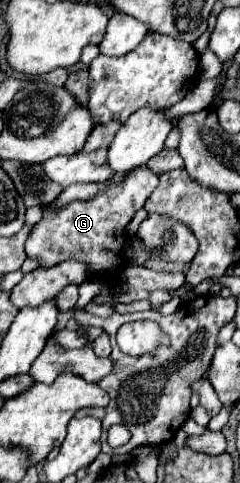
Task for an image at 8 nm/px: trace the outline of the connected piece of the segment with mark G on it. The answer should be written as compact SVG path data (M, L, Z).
M143 165L131 171L121 183L113 183L103 193L97 193L87 201L71 201L57 209L55 205L45 205L43 219L31 229L27 237L27 257L41 259L43 267L57 265L59 261L67 259L77 259L89 267L89 275L113 275L115 271L119 271L119 255L123 255L125 245L125 237L121 231L125 231L129 223L129 215L135 215L139 209L143 209L147 197L157 185L159 177Z

